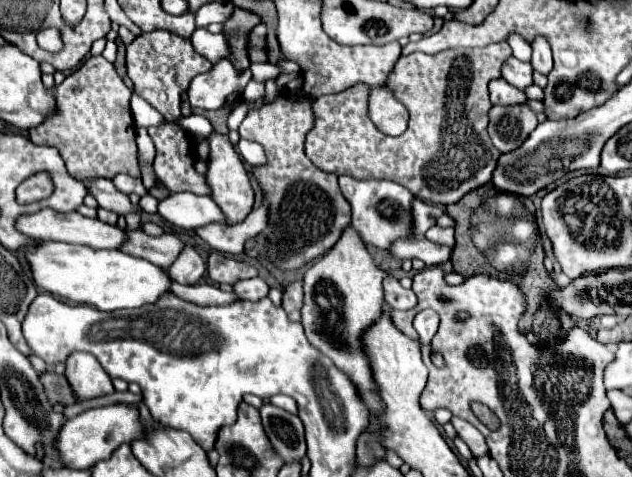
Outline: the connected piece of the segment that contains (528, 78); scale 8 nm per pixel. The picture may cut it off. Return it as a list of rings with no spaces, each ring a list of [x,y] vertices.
[[[509,58],[503,64],[503,78],[519,90],[525,90],[533,84],[533,68],[529,62],[521,62],[517,58]]]

